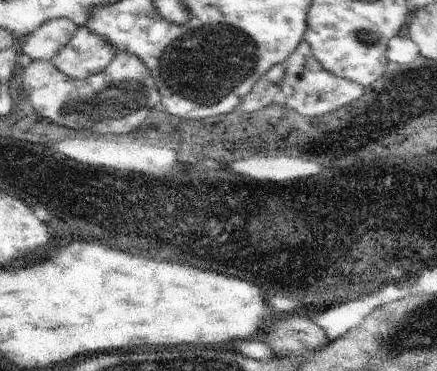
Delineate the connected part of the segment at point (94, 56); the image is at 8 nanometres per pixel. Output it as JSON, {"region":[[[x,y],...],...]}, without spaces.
{"region":[[[78,26],[74,37],[52,59],[52,65],[74,80],[83,80],[102,73],[116,57],[116,49],[87,26]]]}

